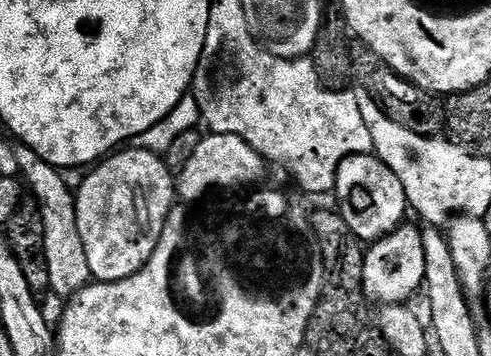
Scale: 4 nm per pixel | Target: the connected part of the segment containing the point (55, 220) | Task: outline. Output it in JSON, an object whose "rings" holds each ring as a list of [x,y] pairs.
{"rings":[[[22,146],[20,150],[17,151],[17,161],[19,164],[19,171],[20,174],[23,176],[25,174],[24,182],[27,184],[29,182],[29,187],[31,190],[33,190],[32,198],[35,200],[35,206],[37,209],[37,212],[41,214],[41,221],[43,223],[43,245],[45,246],[45,253],[47,255],[47,277],[49,278],[49,286],[48,290],[50,292],[54,291],[57,295],[65,295],[64,297],[72,297],[77,294],[78,291],[83,290],[84,287],[88,287],[91,282],[91,276],[89,274],[89,266],[87,265],[87,251],[83,249],[83,239],[79,237],[79,221],[77,220],[77,196],[75,194],[74,188],[71,186],[68,187],[67,184],[65,184],[65,179],[60,170],[58,168],[53,167],[51,164],[49,164],[47,161],[43,161],[43,157],[39,157],[39,153],[35,153],[31,150],[30,147]]]}

